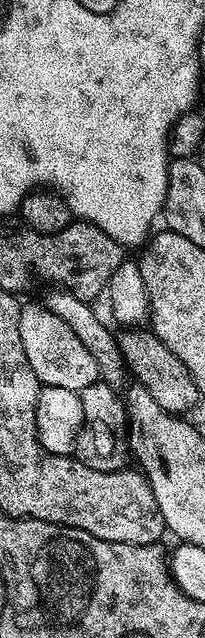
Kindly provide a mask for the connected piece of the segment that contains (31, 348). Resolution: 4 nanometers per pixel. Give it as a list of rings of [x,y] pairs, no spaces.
[[[47,305],[20,308],[20,335],[22,348],[26,348],[26,360],[30,360],[30,368],[34,368],[34,376],[45,386],[54,388],[70,388],[80,391],[90,388],[90,384],[101,381],[98,364],[90,352],[86,352],[82,340],[74,336],[70,324],[48,310]]]

